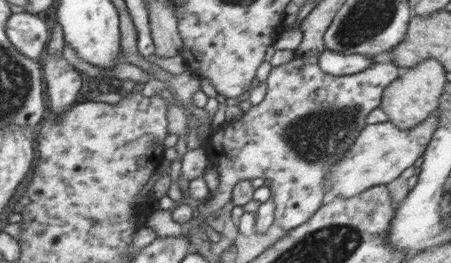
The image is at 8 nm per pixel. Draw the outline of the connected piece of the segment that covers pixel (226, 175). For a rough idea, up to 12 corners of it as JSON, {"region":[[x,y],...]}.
{"region":[[317,58],[267,91],[204,144],[219,185],[268,178],[274,224],[304,224],[394,62],[332,76]]}

